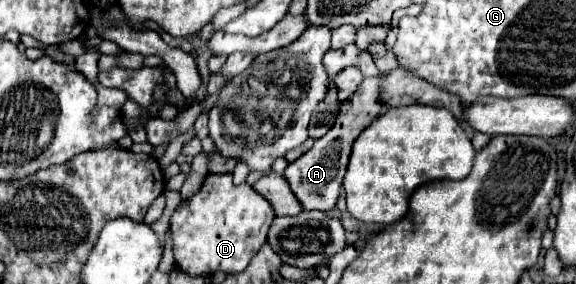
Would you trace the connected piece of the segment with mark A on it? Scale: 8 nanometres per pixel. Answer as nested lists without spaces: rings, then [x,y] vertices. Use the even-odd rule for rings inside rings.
[[[382,74],[366,78],[358,86],[356,94],[352,94],[352,98],[348,98],[340,104],[340,114],[336,116],[334,126],[322,138],[318,138],[314,142],[314,146],[302,158],[288,164],[284,178],[288,180],[292,192],[296,194],[296,198],[300,200],[300,204],[306,210],[328,212],[336,206],[354,140],[362,134],[364,128],[368,128],[384,112],[384,104],[380,100],[380,82],[384,82],[384,78],[386,76],[382,76]]]

